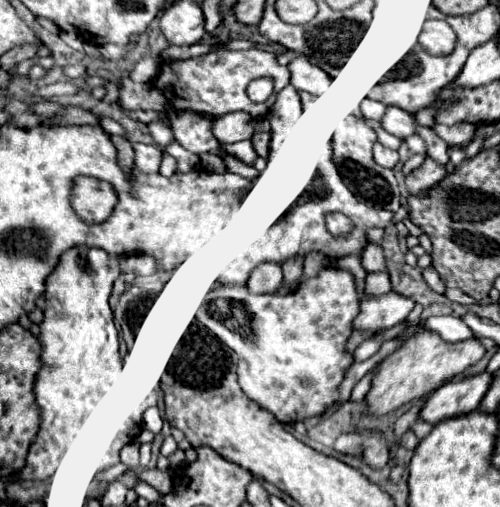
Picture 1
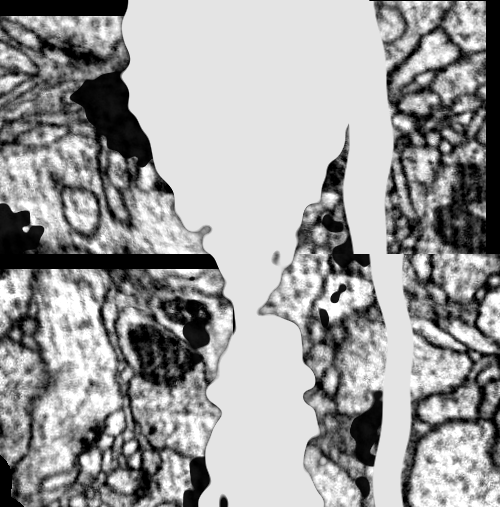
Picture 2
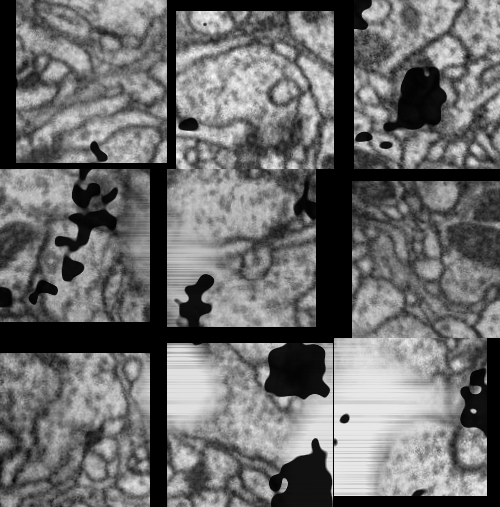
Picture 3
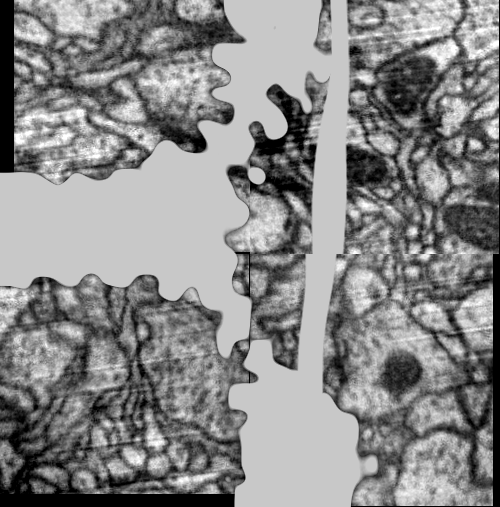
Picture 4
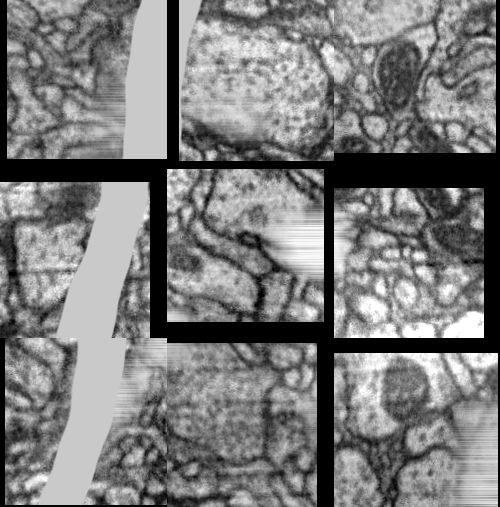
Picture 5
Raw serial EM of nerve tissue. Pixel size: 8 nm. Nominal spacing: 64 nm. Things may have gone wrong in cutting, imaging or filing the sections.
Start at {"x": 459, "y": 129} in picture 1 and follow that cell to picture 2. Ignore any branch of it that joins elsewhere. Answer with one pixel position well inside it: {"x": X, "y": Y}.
{"x": 420, "y": 105}

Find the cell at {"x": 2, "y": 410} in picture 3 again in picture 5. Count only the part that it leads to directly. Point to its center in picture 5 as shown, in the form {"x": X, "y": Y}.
{"x": 9, "y": 365}

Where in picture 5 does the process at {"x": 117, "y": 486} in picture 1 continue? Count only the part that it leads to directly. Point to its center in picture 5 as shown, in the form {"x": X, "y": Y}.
{"x": 120, "y": 498}

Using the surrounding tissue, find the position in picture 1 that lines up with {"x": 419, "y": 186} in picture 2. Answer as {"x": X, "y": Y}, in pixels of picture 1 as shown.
{"x": 426, "y": 207}

